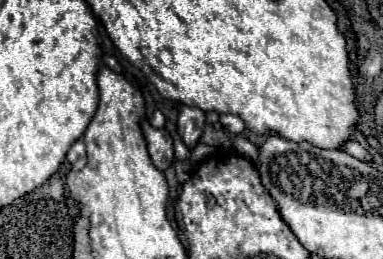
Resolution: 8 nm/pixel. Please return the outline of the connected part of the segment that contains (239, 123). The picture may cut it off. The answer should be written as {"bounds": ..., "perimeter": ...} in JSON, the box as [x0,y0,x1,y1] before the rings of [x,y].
{"bounds":[219,115,244,135],"perimeter":[[[220,115],[219,121],[224,125],[226,131],[230,131],[230,133],[234,133],[234,135],[244,131],[244,121],[242,121],[240,117],[236,117],[236,115]]]}

